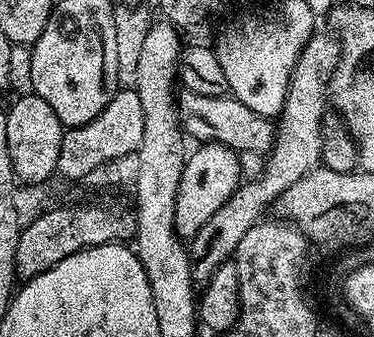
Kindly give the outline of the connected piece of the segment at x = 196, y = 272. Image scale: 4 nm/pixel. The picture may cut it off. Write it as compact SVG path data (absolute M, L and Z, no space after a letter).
M333 35L330 36L311 36L296 62L286 101L282 112L276 117L274 146L266 156L266 169L262 176L239 184L232 198L228 198L228 202L224 202L224 206L220 206L220 210L204 222L204 226L200 226L196 235L189 237L190 273L195 285L205 286L211 274L225 260L233 257L240 238L244 238L244 234L248 234L248 230L252 230L252 226L267 215L266 207L269 209L278 196L284 194L284 190L321 165L322 117L328 111L330 79L342 53L341 43Z

